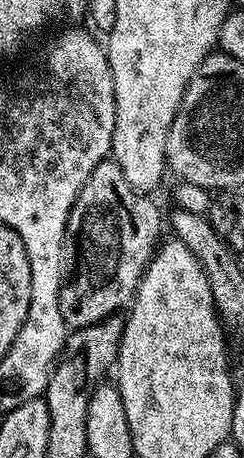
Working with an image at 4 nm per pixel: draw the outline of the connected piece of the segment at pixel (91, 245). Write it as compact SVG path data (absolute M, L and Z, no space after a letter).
M113 158L102 160L93 174L89 174L71 207L67 238L63 245L63 281L59 301L68 329L84 328L106 320L107 317L116 315L120 311L118 308L123 303L124 307L134 297L139 281L152 259L159 227L165 224L164 217L163 220L159 217L158 206L151 199L150 195L135 192L133 186L125 182L125 174L121 174L121 166Z

